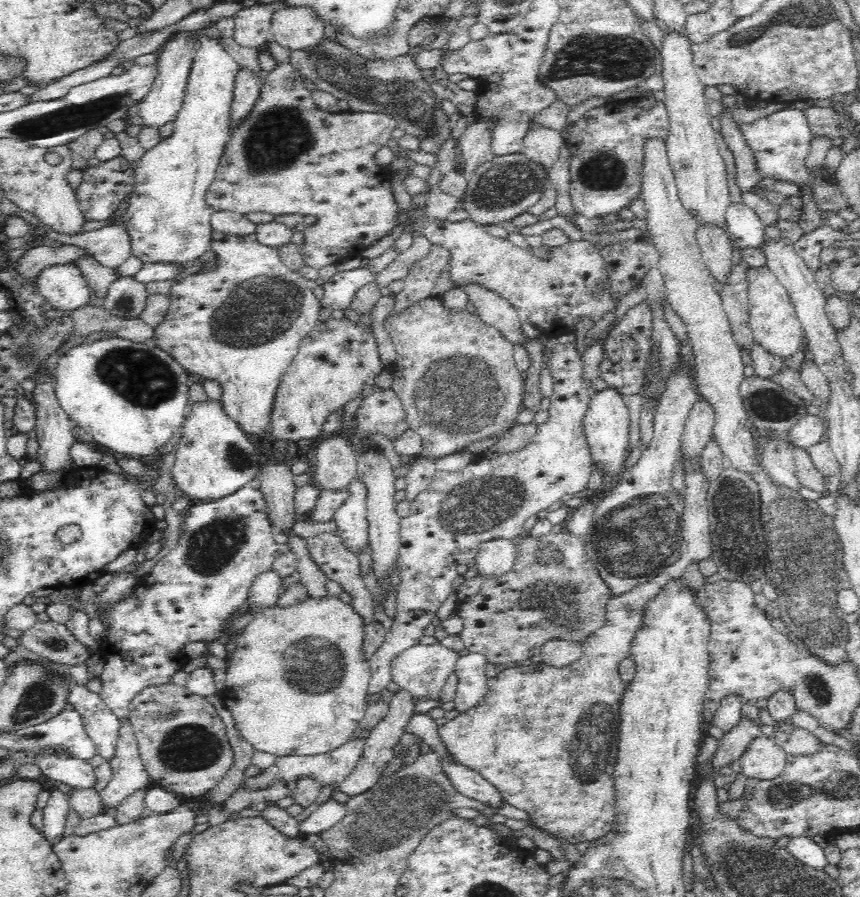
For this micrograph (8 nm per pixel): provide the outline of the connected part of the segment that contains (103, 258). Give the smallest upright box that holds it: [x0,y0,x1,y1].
[46,223,133,269]

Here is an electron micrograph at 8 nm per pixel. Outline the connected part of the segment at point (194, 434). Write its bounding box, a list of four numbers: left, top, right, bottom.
[171,398,263,500]

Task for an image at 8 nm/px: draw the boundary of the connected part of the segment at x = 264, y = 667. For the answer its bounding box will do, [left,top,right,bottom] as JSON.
[222,594,372,758]

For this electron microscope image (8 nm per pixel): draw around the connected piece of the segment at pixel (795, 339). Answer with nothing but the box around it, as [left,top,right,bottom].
[748,266,806,359]

